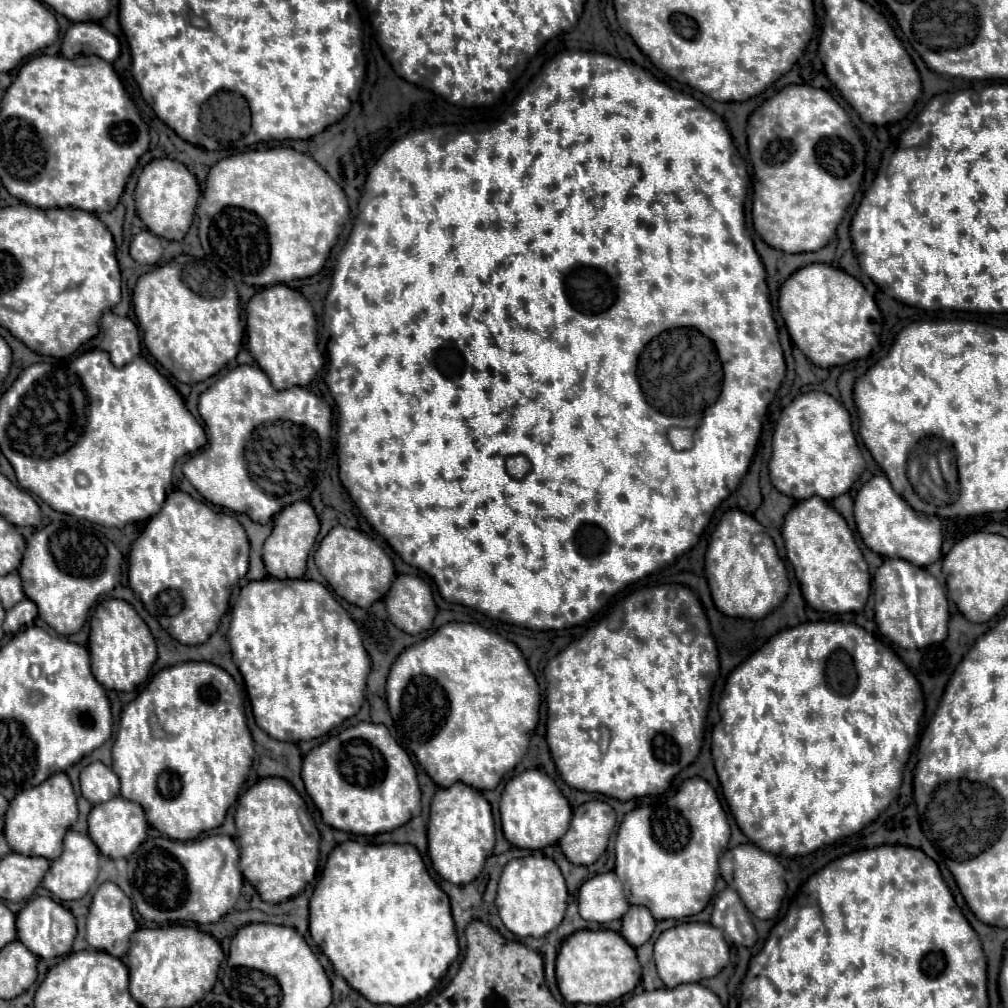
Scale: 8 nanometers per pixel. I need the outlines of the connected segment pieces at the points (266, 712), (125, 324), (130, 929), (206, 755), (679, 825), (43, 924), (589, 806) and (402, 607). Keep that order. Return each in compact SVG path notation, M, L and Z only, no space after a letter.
M263 578L243 586L231 612L227 640L233 660L243 674L255 722L275 740L299 742L321 738L355 716L365 700L371 662L361 632L331 592L315 580L281 582L277 578Z
M111 312L103 314L101 320L101 350L105 350L111 356L111 362L121 368L127 362L131 362L139 350L141 350L141 338L137 326L129 318L115 316Z
M113 882L101 884L99 890L93 896L93 902L91 902L91 908L89 908L89 914L87 914L87 942L95 950L103 950L107 954L121 958L121 956L127 954L129 938L135 930L137 930L137 922L133 918L131 900L123 894L123 890L117 884L113 884Z
M183 662L183 664L175 664L175 666L167 666L167 668L159 670L151 678L147 688L131 704L127 704L127 708L121 714L121 726L119 726L119 732L117 732L113 750L111 750L111 756L113 756L113 766L111 768L121 780L121 796L129 798L131 802L137 802L145 810L147 822L155 830L159 830L161 834L169 834L169 838L173 838L173 840L195 840L199 834L203 834L207 830L213 830L213 828L223 824L229 806L237 800L239 788L245 782L247 774L249 774L253 754L255 754L253 738L251 738L251 732L249 732L249 728L245 724L243 694L239 690L237 682L223 668L219 668L219 666L211 664L211 662Z
M689 778L681 788L667 800L655 806L639 806L625 814L617 840L615 840L615 874L623 882L625 898L629 904L647 906L655 920L667 918L687 918L699 914L711 900L715 878L717 878L717 860L719 854L729 844L729 822L717 798L717 792L703 778Z
M35 896L17 914L17 938L25 942L25 946L29 946L29 950L33 950L33 954L37 954L39 958L55 958L69 954L75 934L77 926L73 914L51 898Z
M591 800L575 808L567 834L559 840L569 862L587 866L593 864L605 850L609 834L615 828L615 812L607 802Z
M409 574L395 578L389 594L385 596L385 608L389 620L407 634L431 630L437 614L429 584L423 578Z

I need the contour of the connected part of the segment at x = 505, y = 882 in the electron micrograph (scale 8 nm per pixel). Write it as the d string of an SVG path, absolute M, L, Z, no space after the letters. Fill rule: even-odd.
M525 856L505 864L501 880L499 880L495 904L509 932L513 932L519 938L525 938L525 936L541 938L553 932L561 924L565 908L567 908L567 896L569 894L567 894L565 878L559 866L551 858Z

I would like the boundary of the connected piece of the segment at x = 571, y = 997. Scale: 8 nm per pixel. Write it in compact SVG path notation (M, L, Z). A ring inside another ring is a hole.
M579 930L563 940L557 954L557 982L571 1004L609 1004L631 992L641 980L635 948L613 930Z

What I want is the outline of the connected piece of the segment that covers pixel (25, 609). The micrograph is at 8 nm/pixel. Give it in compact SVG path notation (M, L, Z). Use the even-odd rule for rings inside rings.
M21 600L17 606L13 606L7 616L5 616L5 622L3 622L3 630L5 632L17 632L19 628L31 624L37 616L37 606L35 602L31 600Z

